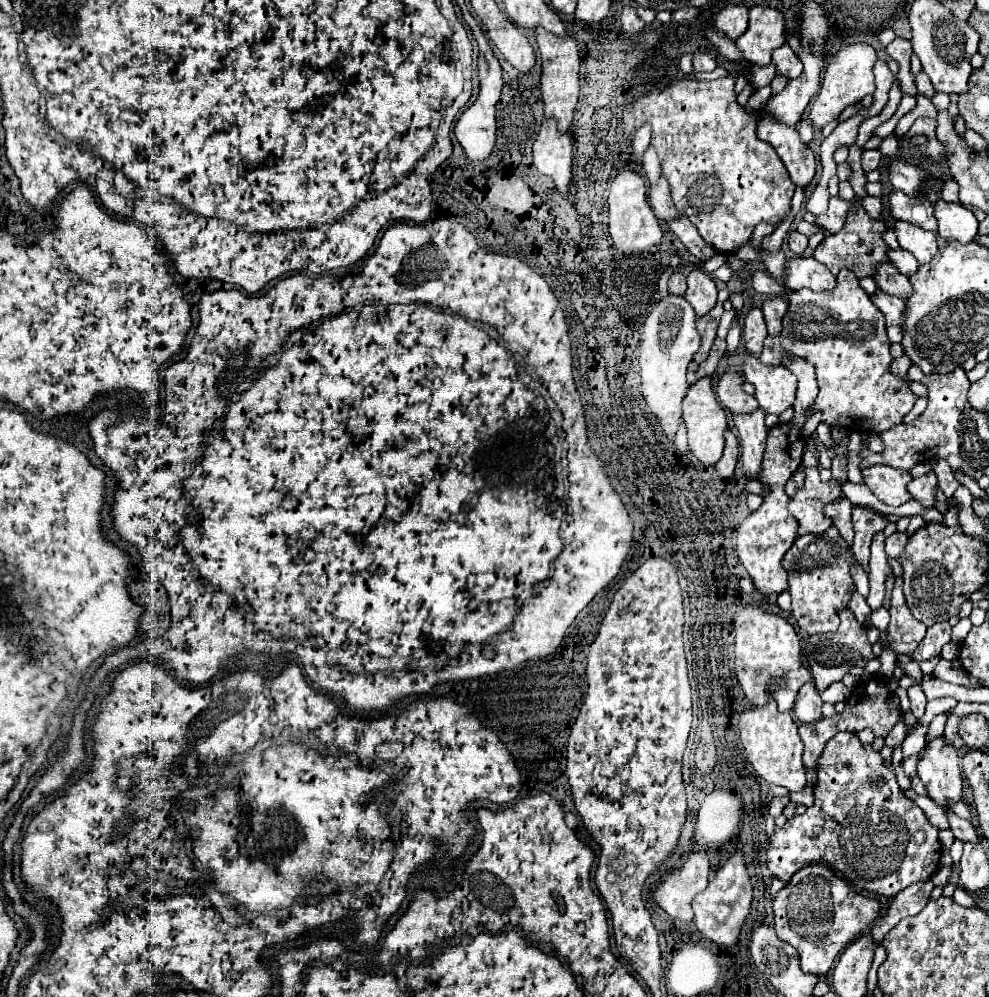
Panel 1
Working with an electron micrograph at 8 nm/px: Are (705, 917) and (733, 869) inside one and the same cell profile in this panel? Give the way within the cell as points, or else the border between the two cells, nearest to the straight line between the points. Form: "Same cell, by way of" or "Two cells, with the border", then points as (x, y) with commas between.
Same cell, by way of (712, 889)

